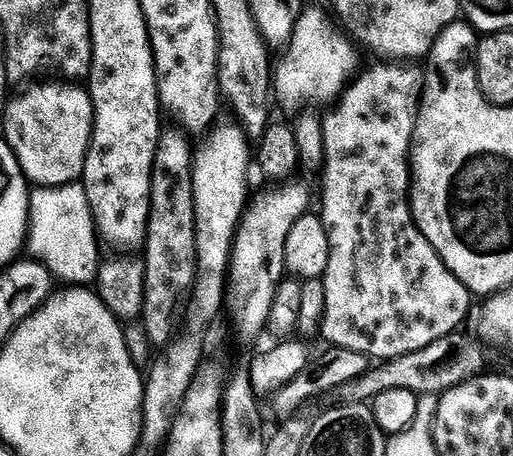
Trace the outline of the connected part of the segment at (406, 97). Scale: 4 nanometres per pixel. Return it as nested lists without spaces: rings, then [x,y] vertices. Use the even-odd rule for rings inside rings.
[[[395,61],[384,62],[384,67],[371,67],[363,71],[343,91],[339,104],[325,115],[323,119],[324,149],[321,168],[323,168],[323,211],[321,218],[327,229],[328,241],[331,246],[327,271],[322,275],[325,287],[325,305],[321,316],[323,335],[340,351],[352,351],[355,354],[366,355],[371,361],[388,361],[401,358],[402,355],[425,349],[433,341],[446,335],[454,335],[459,326],[467,319],[471,311],[473,296],[470,289],[450,271],[441,261],[439,254],[425,241],[421,229],[417,229],[415,218],[411,212],[411,149],[415,142],[415,126],[419,116],[419,105],[423,98],[423,76],[415,65],[400,65]]]

